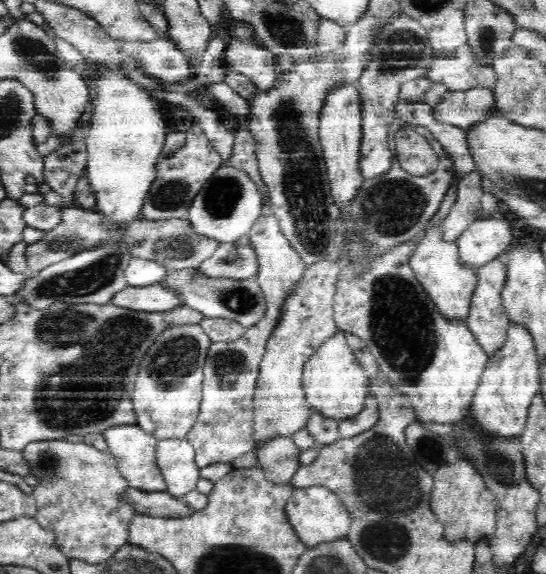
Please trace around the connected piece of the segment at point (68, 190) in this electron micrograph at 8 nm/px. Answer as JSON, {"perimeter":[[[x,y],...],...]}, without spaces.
{"perimeter":[[[81,136],[61,145],[49,156],[43,157],[44,180],[51,190],[59,193],[67,207],[77,206],[74,191],[77,180],[86,174],[87,149]]]}

